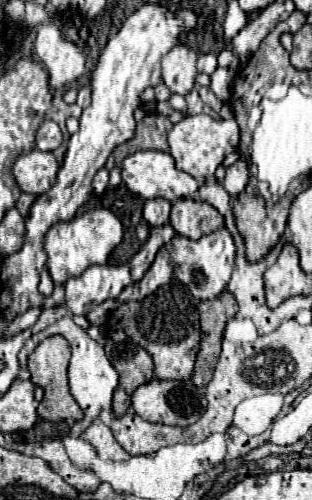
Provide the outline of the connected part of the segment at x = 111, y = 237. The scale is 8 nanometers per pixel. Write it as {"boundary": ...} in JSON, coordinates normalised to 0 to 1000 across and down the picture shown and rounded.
{"boundary":[[[292,418],[260,434],[228,438],[221,446],[183,446],[144,470],[144,502],[157,510],[151,538],[170,566],[202,570],[221,554],[253,554],[292,530],[337,530],[349,506],[388,486],[394,450],[381,434],[349,418]]]}

